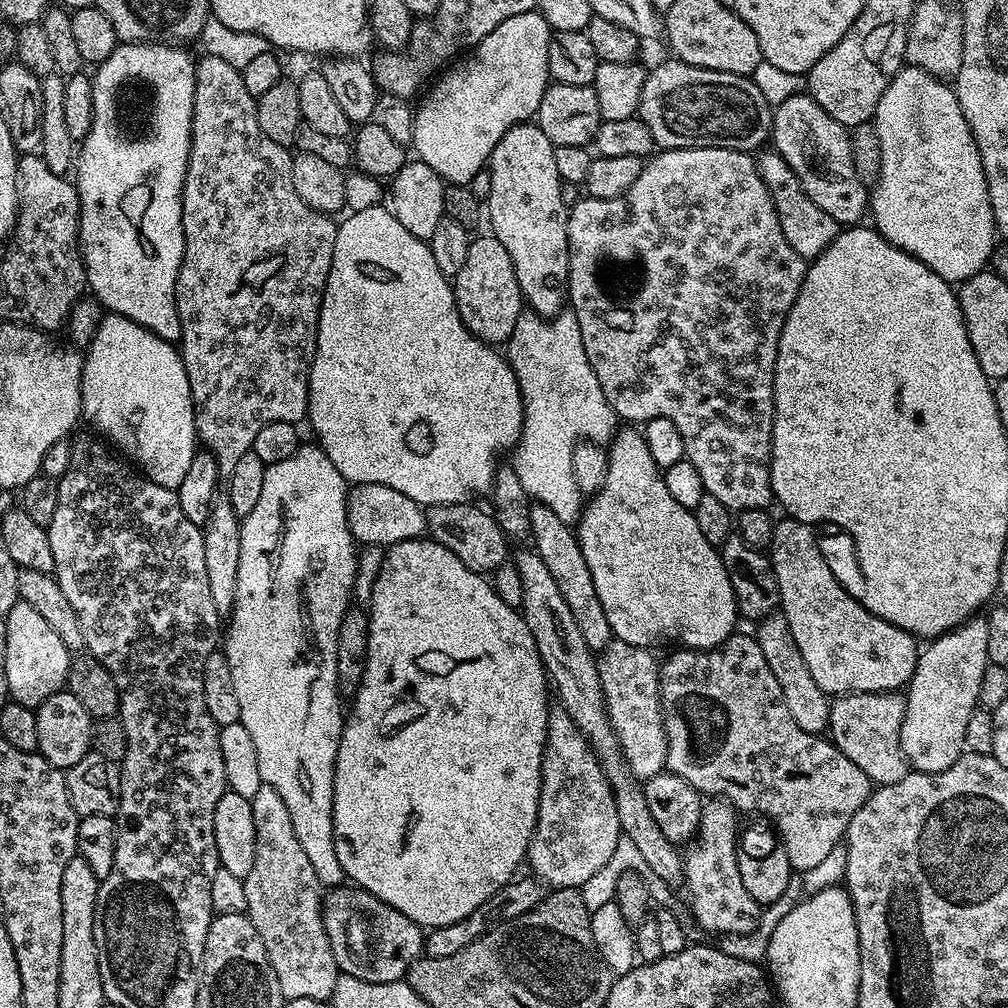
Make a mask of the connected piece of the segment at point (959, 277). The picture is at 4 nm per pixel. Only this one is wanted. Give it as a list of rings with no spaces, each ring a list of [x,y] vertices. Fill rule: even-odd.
[[[905,66],[897,72],[896,76],[886,86],[886,90],[876,107],[874,127],[878,134],[878,142],[882,146],[882,174],[879,182],[870,192],[870,220],[872,216],[873,221],[871,220],[871,223],[876,231],[881,232],[891,244],[898,246],[906,254],[910,254],[914,258],[918,258],[926,266],[930,266],[930,270],[934,270],[934,274],[938,274],[938,278],[942,278],[947,284],[959,285],[974,274],[985,271],[994,256],[992,247],[998,244],[996,219],[992,213],[992,203],[990,202],[982,158],[978,154],[978,146],[974,142],[974,134],[966,122],[966,114],[962,114],[962,106],[958,106],[955,87],[951,83],[930,75],[925,68]]]

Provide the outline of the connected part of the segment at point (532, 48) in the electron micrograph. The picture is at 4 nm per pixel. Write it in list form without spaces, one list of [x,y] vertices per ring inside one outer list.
[[[539,10],[514,14],[514,18],[506,18],[502,26],[494,26],[494,30],[490,30],[490,34],[486,34],[480,44],[459,62],[453,63],[435,81],[437,84],[433,83],[423,93],[424,101],[420,105],[417,103],[414,108],[414,138],[410,148],[411,151],[416,151],[413,153],[419,160],[426,162],[426,166],[434,170],[434,174],[441,176],[445,185],[471,185],[472,179],[479,172],[485,171],[494,146],[502,142],[502,134],[506,134],[506,130],[510,130],[515,124],[523,124],[535,117],[542,102],[542,94],[550,83],[548,55],[553,35],[551,26],[546,22],[546,18],[542,18]]]

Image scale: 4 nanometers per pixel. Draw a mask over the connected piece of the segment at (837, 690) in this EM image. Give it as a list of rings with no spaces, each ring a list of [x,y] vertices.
[[[781,519],[774,530],[770,549],[772,569],[780,591],[780,608],[814,682],[832,698],[850,692],[903,689],[916,669],[917,637],[870,614],[863,602],[840,588],[816,541],[816,532],[813,525],[800,520]]]

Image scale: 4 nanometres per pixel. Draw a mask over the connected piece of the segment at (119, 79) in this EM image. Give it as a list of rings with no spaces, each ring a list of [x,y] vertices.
[[[145,42],[142,44],[117,43],[114,54],[106,62],[95,65],[92,82],[92,125],[79,141],[78,155],[74,160],[74,183],[80,199],[80,253],[91,295],[99,300],[100,307],[117,316],[125,316],[158,334],[164,340],[179,341],[180,323],[176,305],[176,283],[184,257],[184,231],[182,230],[182,190],[188,169],[188,155],[192,145],[192,115],[194,114],[194,86],[196,60],[184,46]]]

